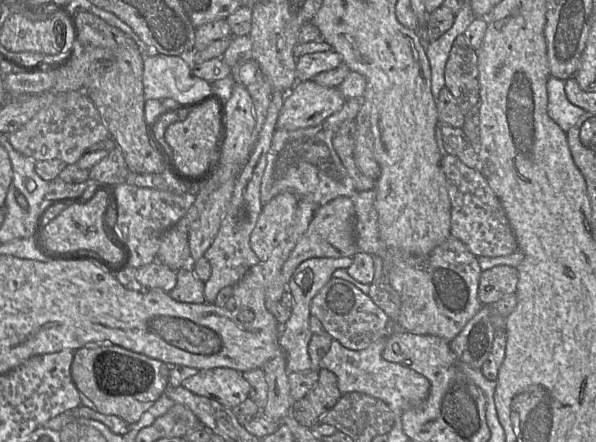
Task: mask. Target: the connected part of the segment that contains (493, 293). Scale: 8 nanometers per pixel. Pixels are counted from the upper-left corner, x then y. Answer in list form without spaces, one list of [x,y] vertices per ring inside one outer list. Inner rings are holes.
[[[498,265],[482,271],[478,288],[480,303],[492,306],[503,297],[515,294],[518,279],[518,269],[508,265]]]

